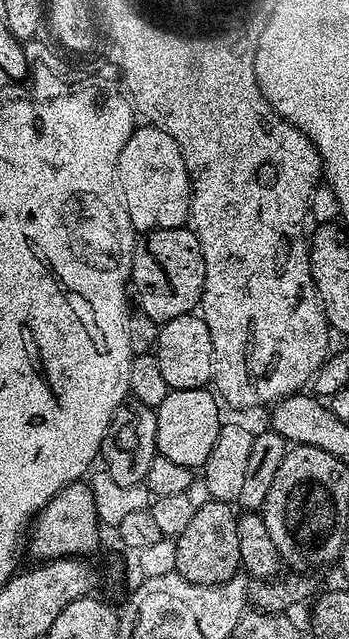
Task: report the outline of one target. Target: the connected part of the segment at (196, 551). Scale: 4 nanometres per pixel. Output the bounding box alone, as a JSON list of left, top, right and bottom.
[173,499,240,584]

